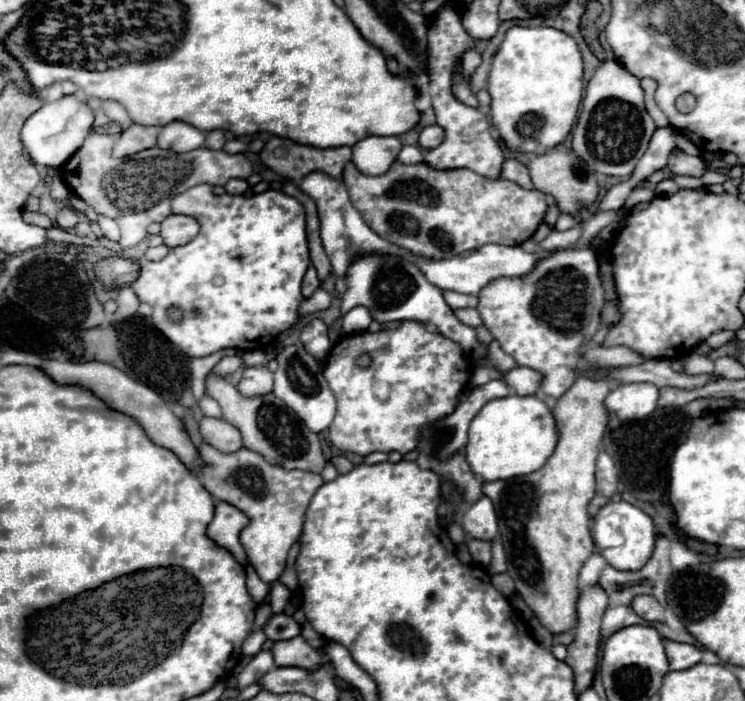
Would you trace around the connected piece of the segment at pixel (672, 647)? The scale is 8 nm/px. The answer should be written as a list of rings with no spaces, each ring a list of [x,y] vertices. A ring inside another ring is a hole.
[[[664,641],[664,647],[666,647],[670,671],[684,671],[684,669],[690,669],[702,661],[702,649],[698,649],[696,645]]]

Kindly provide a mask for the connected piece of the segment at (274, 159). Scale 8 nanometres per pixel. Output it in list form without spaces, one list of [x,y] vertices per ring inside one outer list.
[[[270,137],[270,141],[260,153],[264,165],[296,183],[300,183],[312,171],[322,171],[330,177],[342,179],[344,165],[350,161],[350,157],[352,157],[350,147],[316,149],[286,141],[282,137]]]

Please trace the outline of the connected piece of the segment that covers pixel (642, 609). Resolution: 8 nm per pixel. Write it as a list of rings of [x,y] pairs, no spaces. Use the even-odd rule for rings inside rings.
[[[636,595],[632,609],[646,621],[666,621],[666,609],[652,595]]]

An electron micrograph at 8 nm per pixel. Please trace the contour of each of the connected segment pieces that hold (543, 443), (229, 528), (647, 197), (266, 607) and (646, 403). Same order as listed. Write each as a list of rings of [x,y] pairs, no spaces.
[[[508,395],[488,401],[468,429],[466,459],[484,481],[512,479],[538,471],[558,443],[558,427],[548,405],[536,395]]]
[[[216,503],[216,513],[214,513],[214,519],[212,523],[208,525],[208,537],[218,543],[220,547],[228,549],[234,559],[240,563],[240,565],[248,565],[248,557],[246,557],[246,551],[240,543],[240,531],[250,523],[250,519],[236,507],[232,507],[230,503]]]
[[[636,187],[628,197],[628,201],[626,201],[626,207],[634,207],[634,205],[641,202],[650,202],[655,198],[656,194],[654,191]]]
[[[264,602],[258,606],[255,616],[254,630],[261,628],[272,615],[269,603]]]
[[[622,383],[606,397],[610,413],[622,421],[634,421],[648,417],[658,407],[660,389],[652,383]]]

